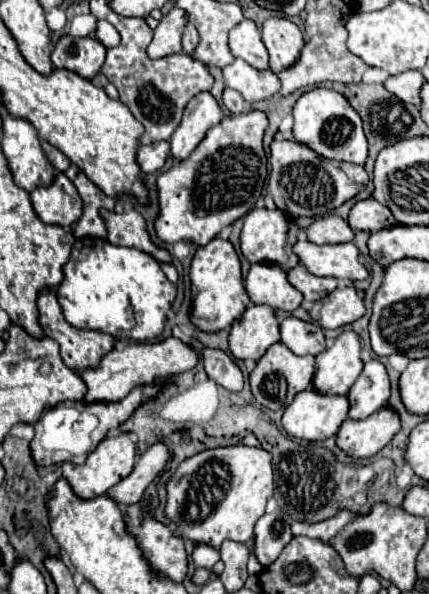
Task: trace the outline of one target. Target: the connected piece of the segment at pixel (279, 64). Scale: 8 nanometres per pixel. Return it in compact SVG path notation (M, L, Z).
M270 17L264 23L262 41L270 53L270 69L274 73L292 67L304 47L302 31L284 17Z

